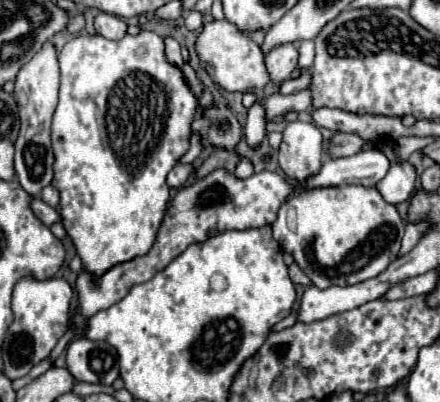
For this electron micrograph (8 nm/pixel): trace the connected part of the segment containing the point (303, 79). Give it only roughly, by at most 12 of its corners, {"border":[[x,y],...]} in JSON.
{"border":[[301,72],[299,78],[285,80],[281,94],[301,92],[311,84],[311,74]]}

